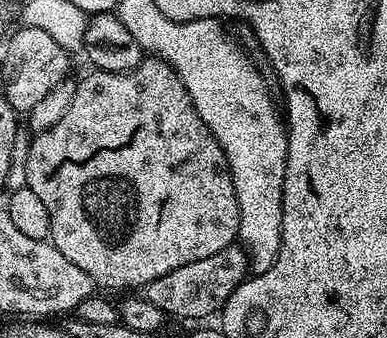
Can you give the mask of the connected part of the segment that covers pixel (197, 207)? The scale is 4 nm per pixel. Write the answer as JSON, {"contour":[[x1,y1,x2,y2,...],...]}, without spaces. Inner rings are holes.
{"contour":[[148,55,138,66,128,72,88,71,88,76,76,83,73,102,69,102,69,110,57,126,38,133,34,137,31,149,27,152,26,187,41,198,45,210,49,210,51,234,49,240,55,248,69,258,75,266,88,274,95,286,103,288,127,288,123,290,139,290,143,285,153,282,153,278,161,278,169,274,169,270,177,270,177,266,185,266,189,262,201,262,201,258,209,258,209,254,217,254,217,250,225,250,236,243,239,235,239,207,237,194,233,190,233,178,223,153,223,147,217,138,201,122,201,114,193,106,189,98,189,90,177,78,177,74,157,56]]}

